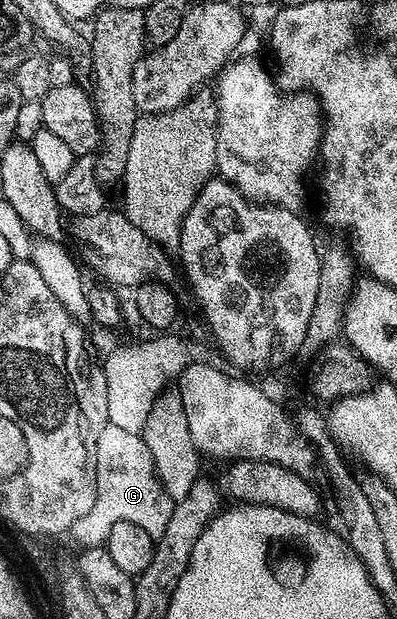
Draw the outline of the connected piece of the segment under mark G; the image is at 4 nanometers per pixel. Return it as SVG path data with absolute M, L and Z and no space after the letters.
M107 424L95 444L95 457L107 467L97 483L92 509L71 527L73 541L79 537L79 527L107 527L112 532L113 525L119 521L133 521L147 529L153 537L163 534L171 516L170 510L163 505L165 495L163 485L155 470L154 459L138 433L125 431L113 424Z

